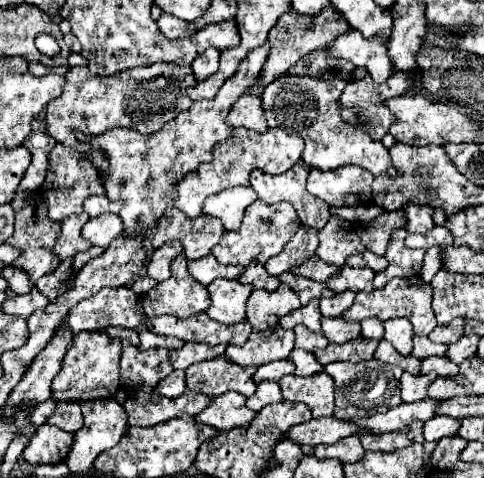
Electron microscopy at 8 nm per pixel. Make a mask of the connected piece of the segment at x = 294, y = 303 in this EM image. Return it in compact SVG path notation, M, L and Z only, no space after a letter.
M284 283L274 293L254 289L246 303L246 321L252 325L254 331L266 331L276 327L280 317L288 315L298 307L300 307L298 295L290 291L290 287L286 287Z

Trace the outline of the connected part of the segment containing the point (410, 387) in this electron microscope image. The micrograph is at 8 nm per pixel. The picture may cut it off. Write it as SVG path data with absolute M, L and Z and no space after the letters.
M404 373L402 375L402 399L412 403L412 401L422 401L426 399L426 389L430 387L430 383L436 379L436 373L428 373L428 375L410 375Z

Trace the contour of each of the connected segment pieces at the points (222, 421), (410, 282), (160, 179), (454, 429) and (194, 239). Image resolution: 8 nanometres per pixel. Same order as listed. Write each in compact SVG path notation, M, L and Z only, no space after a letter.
M228 391L220 397L214 397L210 407L196 415L196 421L210 425L218 431L230 431L234 427L242 427L250 423L254 417L256 413L246 407L246 397Z
M420 277L416 279L392 279L382 289L374 289L370 293L358 293L354 305L342 315L342 319L348 321L362 321L368 317L376 317L382 321L394 319L394 317L406 317L412 321L416 335L428 335L436 327L436 317L432 311L432 287L430 283L424 283Z
M264 43L262 47L250 51L242 59L236 75L232 75L232 79L228 79L220 87L214 99L194 101L190 109L180 111L176 119L168 121L156 133L142 135L130 129L110 129L94 137L76 135L76 139L84 139L84 143L92 145L92 149L104 151L108 159L108 169L104 171L102 181L106 187L106 197L110 201L124 201L124 207L120 211L120 219L124 223L124 237L132 237L136 233L144 237L146 231L158 223L156 205L174 203L176 183L180 183L180 179L184 179L188 173L194 173L200 163L212 161L214 145L222 143L232 133L232 127L228 127L226 123L232 103L236 103L236 99L244 95L246 87L250 87L256 81L270 49L270 43Z
M436 415L424 423L424 439L426 441L440 441L442 437L456 435L460 429L460 421L454 417Z
M202 215L198 219L188 219L186 229L182 229L184 255L188 259L200 259L208 255L222 235L224 235L224 227L216 217Z

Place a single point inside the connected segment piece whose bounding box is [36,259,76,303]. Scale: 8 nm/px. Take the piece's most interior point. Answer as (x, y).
(58, 281)

